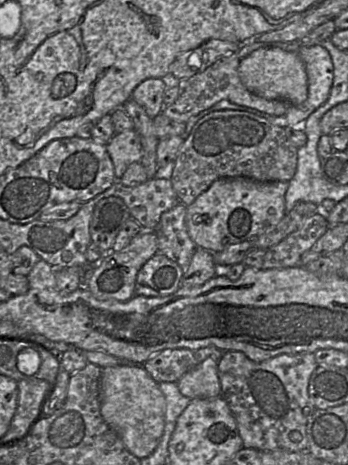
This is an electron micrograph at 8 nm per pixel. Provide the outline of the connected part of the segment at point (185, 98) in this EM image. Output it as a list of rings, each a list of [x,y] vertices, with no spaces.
[[[231,53],[218,59],[203,72],[190,78],[179,80],[178,98],[170,106],[164,106],[161,113],[176,122],[186,123],[192,116],[198,115],[222,100],[228,100],[237,105],[254,108],[272,116],[284,115],[291,104],[281,99],[265,99],[250,92],[240,79],[239,64],[239,56],[236,53]]]

